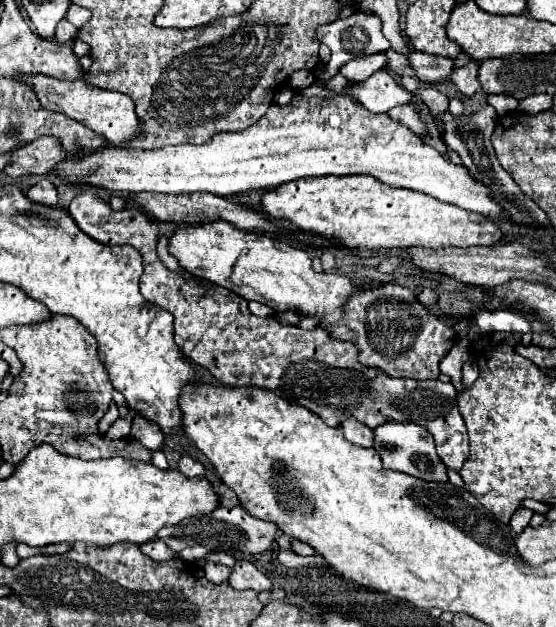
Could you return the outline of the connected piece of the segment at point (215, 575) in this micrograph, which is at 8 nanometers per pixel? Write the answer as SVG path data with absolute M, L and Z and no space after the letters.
M207 562L207 564L203 566L203 570L205 570L205 576L207 576L211 582L215 582L215 584L227 582L227 578L229 578L229 574L231 574L231 568L227 568L227 566L223 566L223 564L215 564L215 562Z

